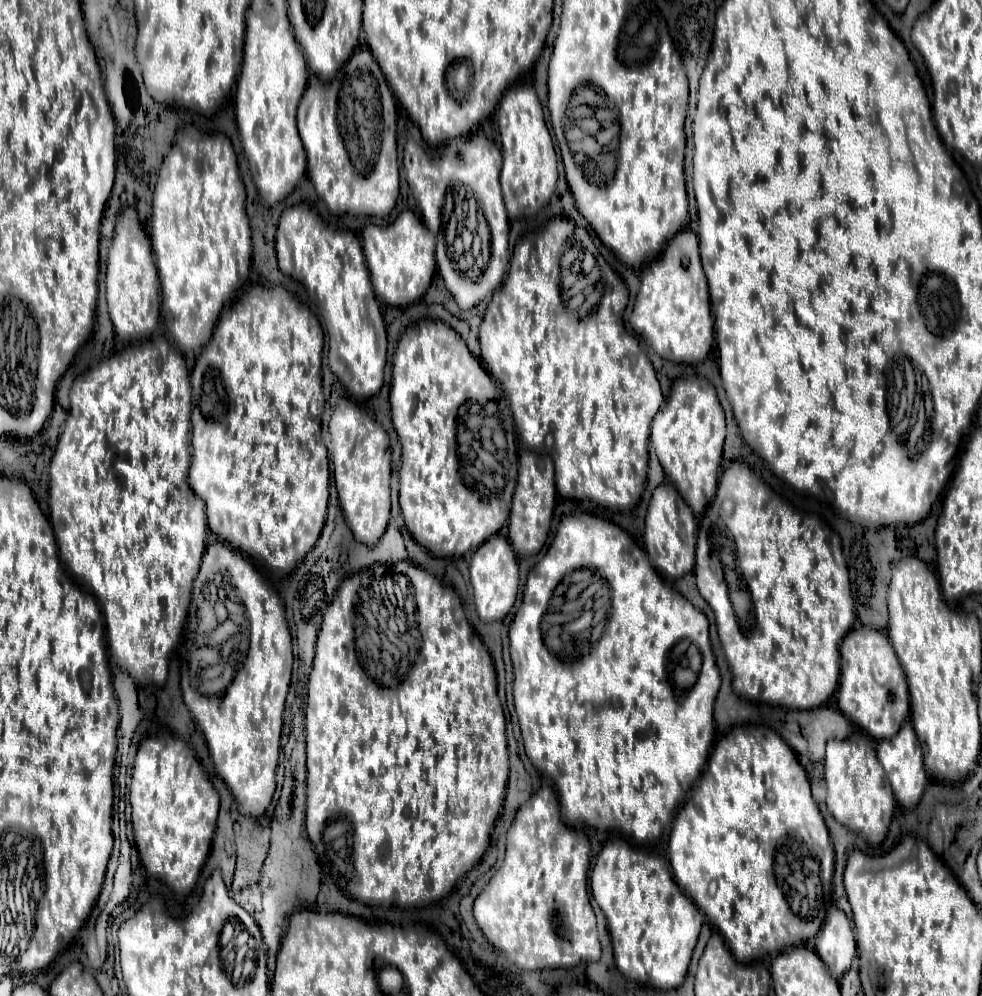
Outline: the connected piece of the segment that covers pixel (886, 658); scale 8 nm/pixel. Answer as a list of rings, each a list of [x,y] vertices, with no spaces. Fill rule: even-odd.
[[[871,628],[851,630],[841,644],[841,682],[837,706],[841,714],[875,740],[891,738],[909,718],[909,690],[905,672],[889,638]]]

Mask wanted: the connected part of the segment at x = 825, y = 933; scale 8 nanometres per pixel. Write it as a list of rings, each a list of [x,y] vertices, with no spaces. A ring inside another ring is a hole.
[[[835,906],[829,908],[825,924],[817,934],[817,956],[835,980],[841,980],[855,960],[855,932],[851,920]]]

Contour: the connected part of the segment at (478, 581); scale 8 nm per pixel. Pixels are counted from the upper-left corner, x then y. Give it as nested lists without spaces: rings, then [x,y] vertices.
[[[501,534],[491,536],[477,552],[473,552],[469,562],[469,576],[473,586],[473,598],[475,598],[475,610],[481,618],[481,622],[495,622],[507,616],[507,612],[513,608],[517,598],[517,586],[519,586],[519,566],[517,558],[513,554],[513,548],[509,548],[507,538]]]

